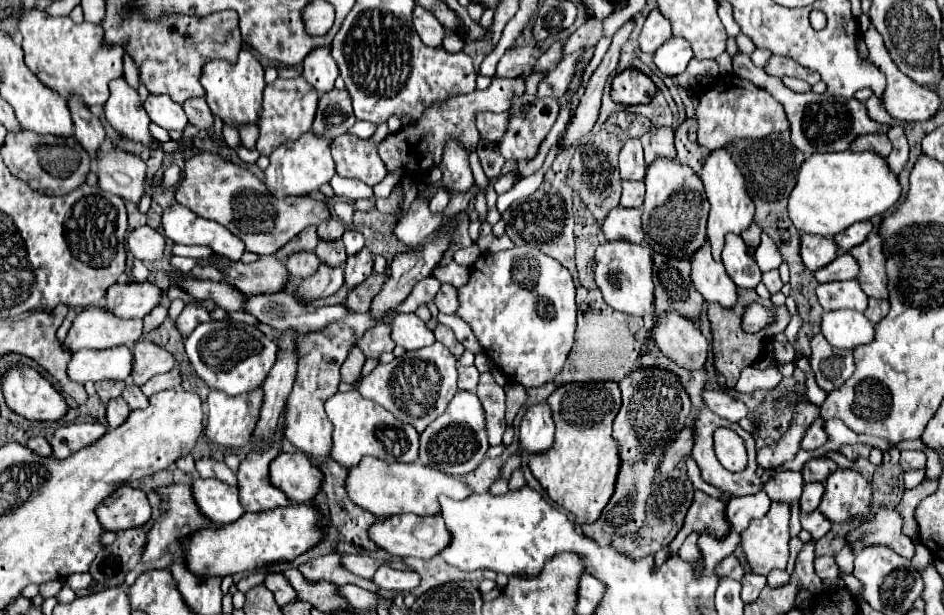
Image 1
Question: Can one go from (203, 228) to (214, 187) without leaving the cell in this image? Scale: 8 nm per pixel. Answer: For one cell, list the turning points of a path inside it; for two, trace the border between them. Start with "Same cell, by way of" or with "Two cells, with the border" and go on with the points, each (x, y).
Two cells, with the border (178, 204), (185, 205), (190, 211), (194, 211), (199, 216), (214, 220), (216, 223), (226, 227), (230, 233), (237, 235), (243, 241), (245, 251)

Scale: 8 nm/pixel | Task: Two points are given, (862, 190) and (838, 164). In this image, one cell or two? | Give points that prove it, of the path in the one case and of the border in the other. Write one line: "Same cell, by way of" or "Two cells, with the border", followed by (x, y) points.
Same cell, by way of (850, 174)

